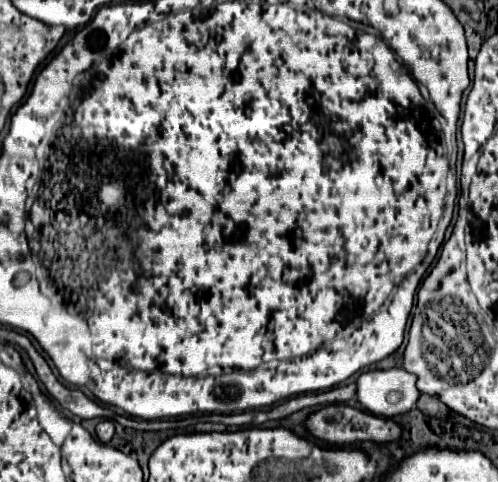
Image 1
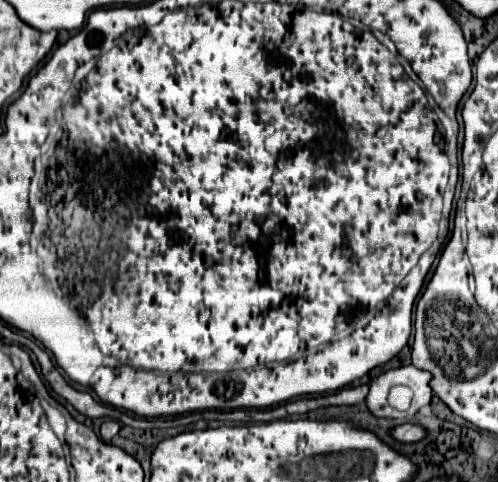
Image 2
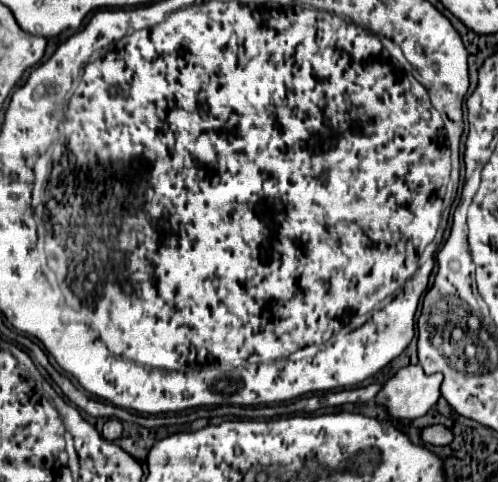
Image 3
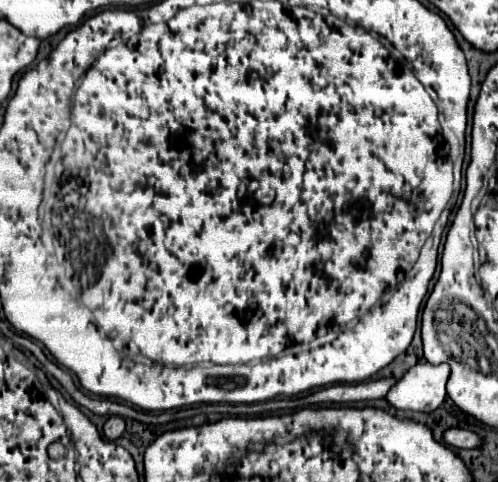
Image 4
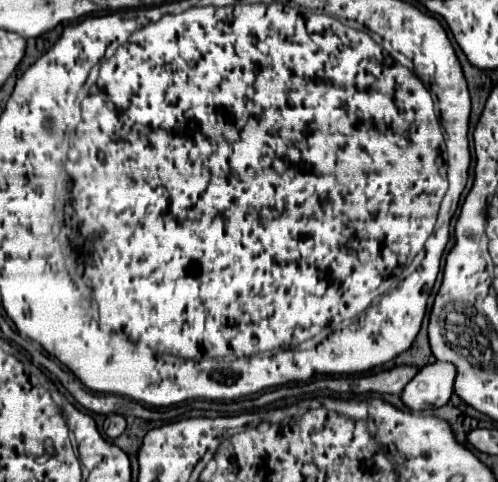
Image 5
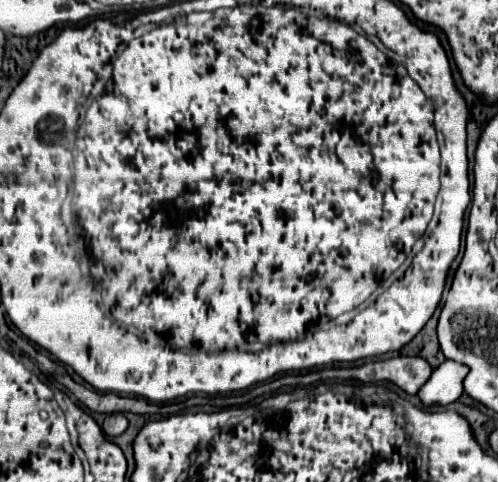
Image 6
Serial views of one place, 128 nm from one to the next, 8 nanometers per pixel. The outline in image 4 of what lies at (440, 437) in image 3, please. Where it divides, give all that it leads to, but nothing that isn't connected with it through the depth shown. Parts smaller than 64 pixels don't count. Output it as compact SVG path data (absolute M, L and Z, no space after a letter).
M462 428L446 430L444 440L446 440L446 444L456 446L456 448L480 448L480 444L482 444L482 438L476 432L462 430Z

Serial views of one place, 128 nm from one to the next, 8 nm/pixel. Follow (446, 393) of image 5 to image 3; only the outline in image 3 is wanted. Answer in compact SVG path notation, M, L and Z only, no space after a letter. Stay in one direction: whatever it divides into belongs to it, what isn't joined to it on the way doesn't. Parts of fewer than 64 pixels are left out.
M406 366L390 378L378 392L376 402L382 404L394 418L420 418L440 398L442 374L426 376L422 366Z

